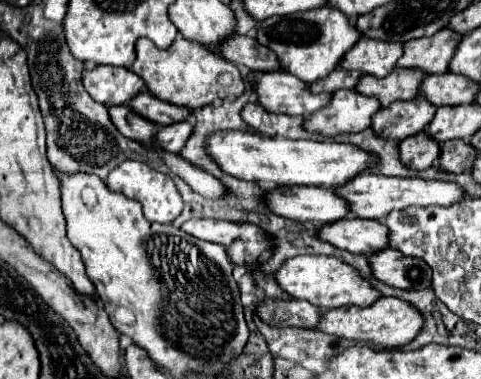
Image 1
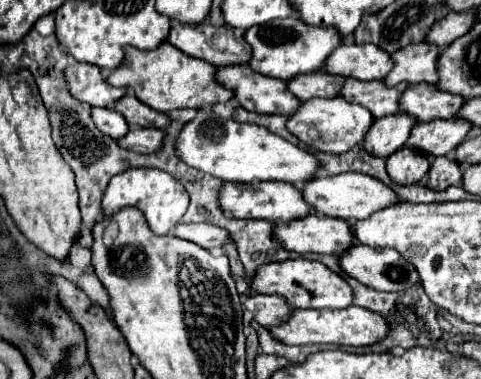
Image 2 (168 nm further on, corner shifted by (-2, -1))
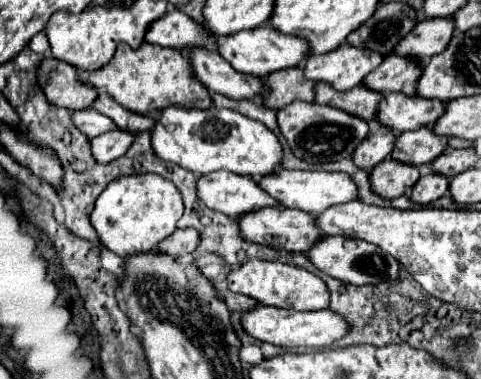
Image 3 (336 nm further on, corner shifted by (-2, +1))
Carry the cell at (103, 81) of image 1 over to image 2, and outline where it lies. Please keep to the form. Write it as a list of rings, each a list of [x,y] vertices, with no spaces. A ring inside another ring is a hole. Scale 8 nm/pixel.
[[[70,61],[64,69],[64,77],[70,87],[70,95],[90,107],[112,107],[122,95],[126,95],[126,89],[112,87],[102,77],[100,69],[90,63]]]

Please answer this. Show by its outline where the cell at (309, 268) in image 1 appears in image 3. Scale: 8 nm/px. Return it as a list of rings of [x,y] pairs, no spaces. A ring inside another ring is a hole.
[[[260,259],[246,261],[240,269],[228,275],[228,289],[234,293],[250,295],[258,299],[262,305],[272,305],[272,307],[282,307],[282,309],[320,311],[330,305],[328,285],[318,275],[306,271],[304,267],[286,265],[280,261],[260,261]]]

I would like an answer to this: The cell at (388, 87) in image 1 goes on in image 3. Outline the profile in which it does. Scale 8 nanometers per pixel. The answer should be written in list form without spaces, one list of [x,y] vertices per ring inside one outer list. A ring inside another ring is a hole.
[[[318,83],[316,87],[316,103],[344,109],[356,117],[362,117],[364,121],[372,121],[378,115],[382,97],[382,93],[372,91],[366,85],[358,85],[350,91],[336,91],[330,83]]]

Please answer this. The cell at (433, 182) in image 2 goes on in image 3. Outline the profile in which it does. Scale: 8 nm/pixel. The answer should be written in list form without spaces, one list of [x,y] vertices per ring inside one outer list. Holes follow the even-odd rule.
[[[428,173],[418,179],[410,197],[412,201],[426,205],[446,195],[446,191],[448,191],[448,177],[444,177],[442,173]]]

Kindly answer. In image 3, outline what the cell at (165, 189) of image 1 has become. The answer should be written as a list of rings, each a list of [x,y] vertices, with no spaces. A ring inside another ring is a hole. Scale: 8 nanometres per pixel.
[[[144,173],[126,175],[108,183],[96,199],[90,221],[100,237],[100,243],[116,255],[126,257],[128,253],[152,251],[162,239],[174,233],[182,213],[184,201],[178,187],[156,173]]]

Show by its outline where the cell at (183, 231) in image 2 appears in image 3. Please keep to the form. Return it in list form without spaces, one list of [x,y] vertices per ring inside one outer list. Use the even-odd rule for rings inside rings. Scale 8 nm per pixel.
[[[176,229],[170,237],[166,237],[160,245],[158,251],[164,251],[172,257],[182,257],[182,255],[190,255],[196,251],[196,247],[200,245],[200,231],[196,229]]]

